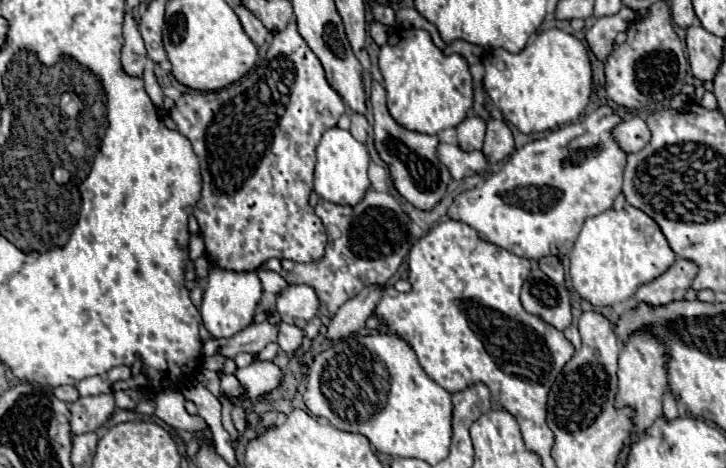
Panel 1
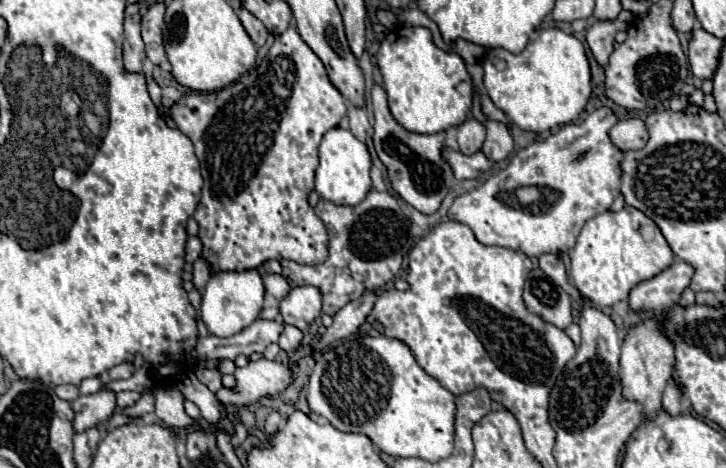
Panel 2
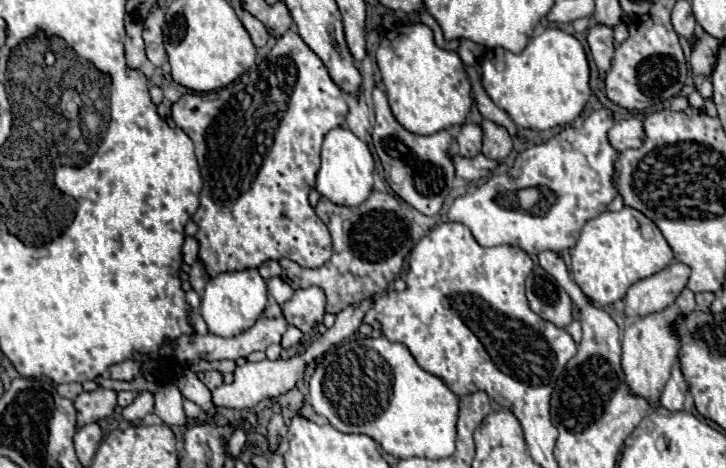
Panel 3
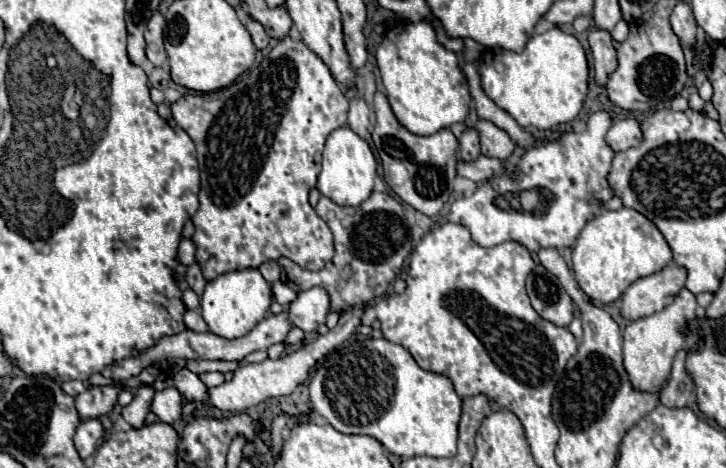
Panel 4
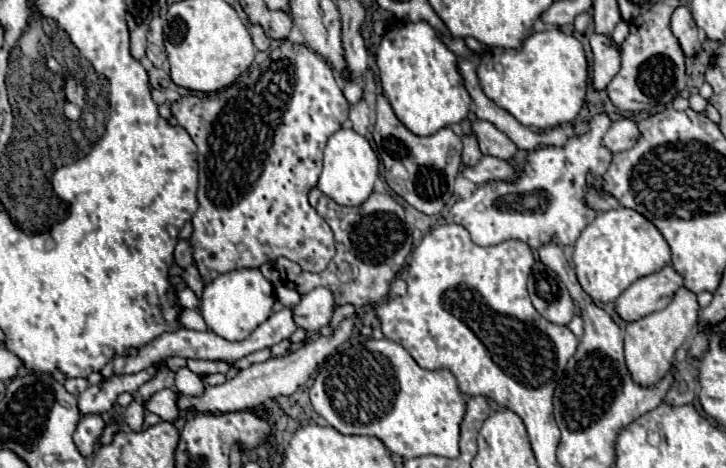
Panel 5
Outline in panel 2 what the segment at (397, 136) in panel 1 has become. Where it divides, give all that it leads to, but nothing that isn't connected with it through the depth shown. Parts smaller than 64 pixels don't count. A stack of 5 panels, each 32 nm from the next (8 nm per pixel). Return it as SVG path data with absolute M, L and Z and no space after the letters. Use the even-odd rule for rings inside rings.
M374 84L372 88L372 104L374 104L374 120L376 120L374 122L374 148L376 148L378 158L388 168L392 188L416 210L424 214L436 212L454 182L450 166L442 160L444 134L428 136L428 134L416 134L416 132L402 128L390 114L388 104L386 104L386 92L378 84Z

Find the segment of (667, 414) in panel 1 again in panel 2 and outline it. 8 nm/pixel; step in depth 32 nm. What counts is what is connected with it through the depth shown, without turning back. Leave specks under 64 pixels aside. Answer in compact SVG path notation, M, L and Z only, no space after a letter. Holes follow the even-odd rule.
M670 380L666 390L664 390L664 410L670 414L670 416L678 416L680 414L680 402L682 402L682 392L680 388Z

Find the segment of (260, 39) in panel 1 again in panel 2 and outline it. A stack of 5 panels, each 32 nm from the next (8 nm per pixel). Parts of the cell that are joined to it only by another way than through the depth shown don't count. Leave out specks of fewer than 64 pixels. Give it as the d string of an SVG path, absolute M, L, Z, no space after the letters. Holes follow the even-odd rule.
M244 8L238 10L238 16L240 16L240 22L242 22L244 30L246 30L248 36L252 38L252 42L254 42L256 46L264 46L264 42L266 42L266 38L268 38L266 26L264 26L256 16L252 16L248 10L244 10Z

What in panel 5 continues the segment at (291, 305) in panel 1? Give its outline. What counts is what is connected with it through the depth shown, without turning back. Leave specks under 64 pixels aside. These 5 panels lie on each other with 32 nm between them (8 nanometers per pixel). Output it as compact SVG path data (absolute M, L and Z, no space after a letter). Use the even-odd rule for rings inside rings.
M314 288L308 294L300 296L300 302L292 306L292 318L298 328L306 332L318 332L322 326L328 326L334 310L334 298L328 288Z

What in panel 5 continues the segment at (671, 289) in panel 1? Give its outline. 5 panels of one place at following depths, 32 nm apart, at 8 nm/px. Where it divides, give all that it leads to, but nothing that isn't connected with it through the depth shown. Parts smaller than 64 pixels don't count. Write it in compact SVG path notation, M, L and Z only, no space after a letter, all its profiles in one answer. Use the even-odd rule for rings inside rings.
M664 266L660 272L636 280L616 302L616 312L622 320L634 322L670 304L676 290L684 284L674 266Z

